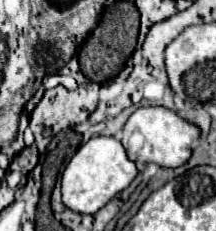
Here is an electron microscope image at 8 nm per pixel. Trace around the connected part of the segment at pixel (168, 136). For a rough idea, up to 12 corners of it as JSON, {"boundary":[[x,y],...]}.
{"boundary":[[165,107],[123,127],[135,163],[181,167],[199,129]]}

